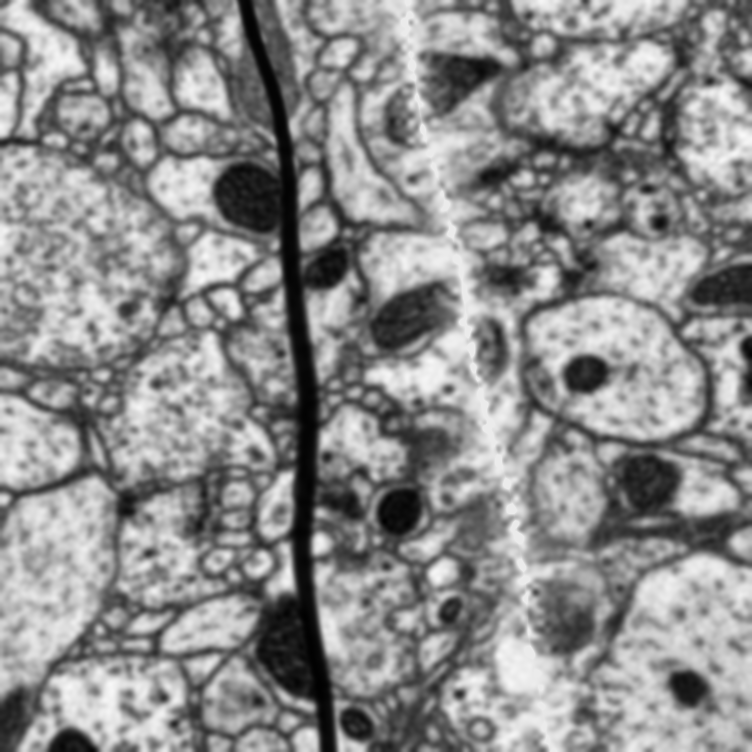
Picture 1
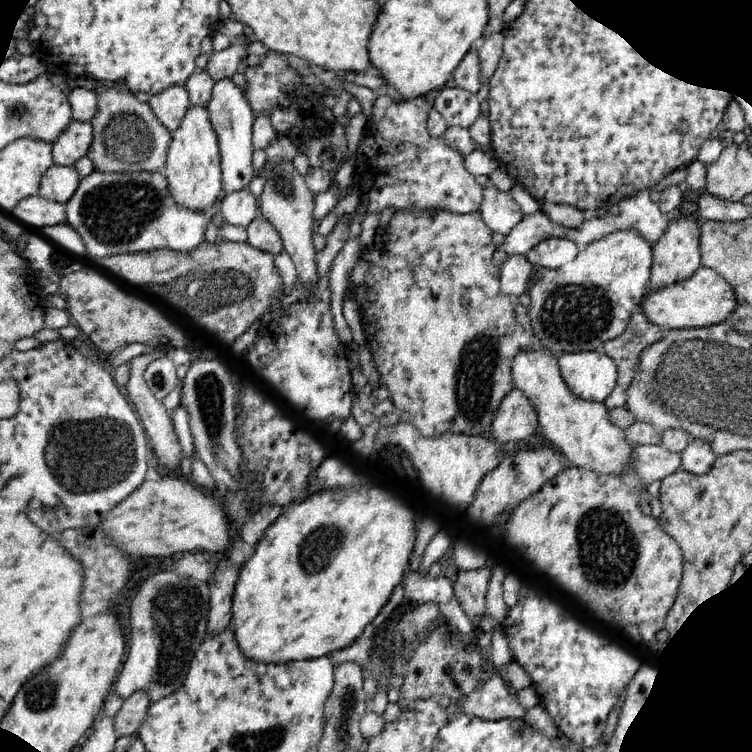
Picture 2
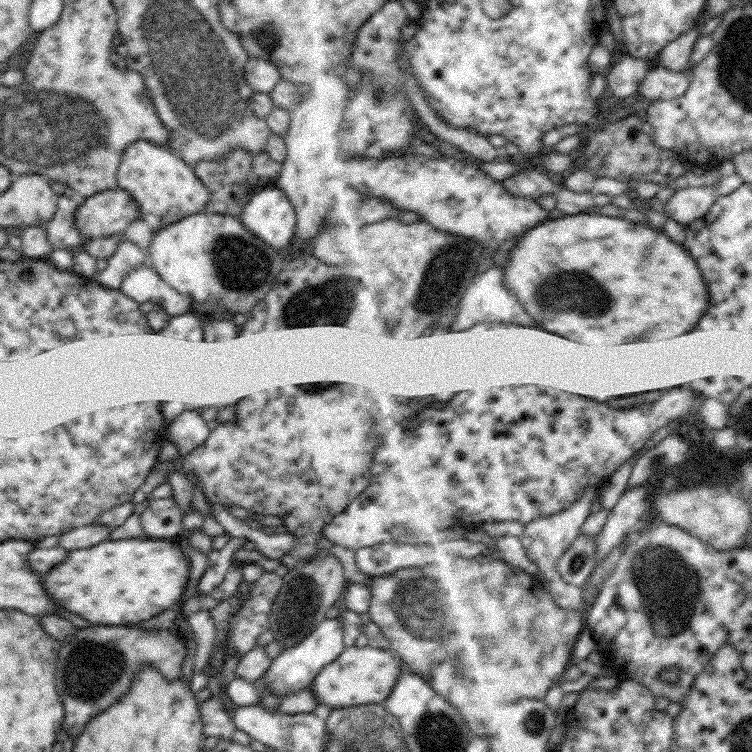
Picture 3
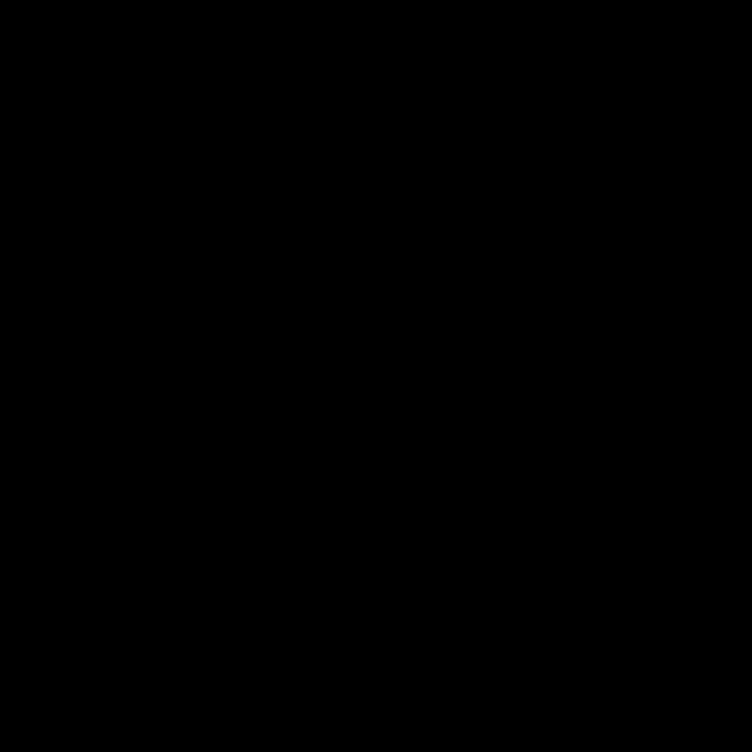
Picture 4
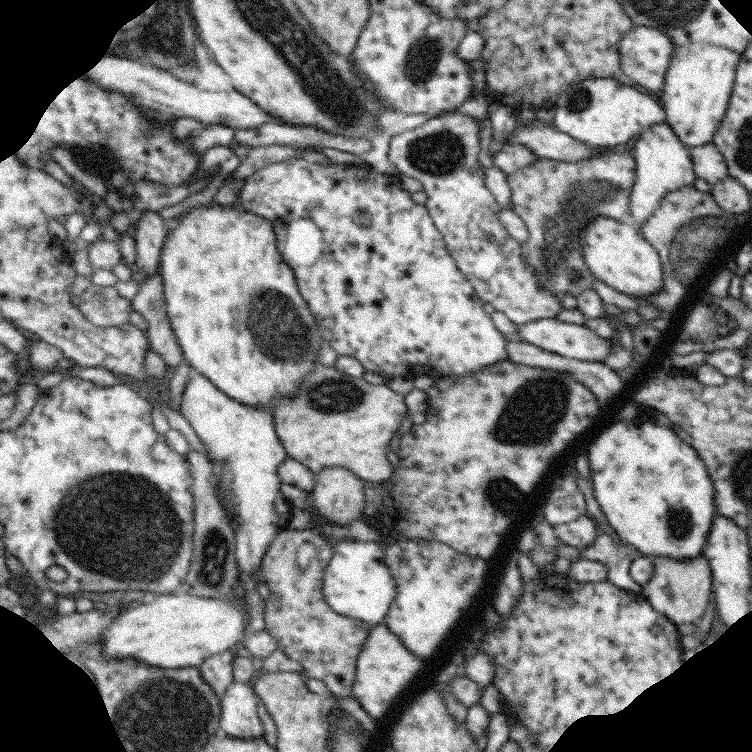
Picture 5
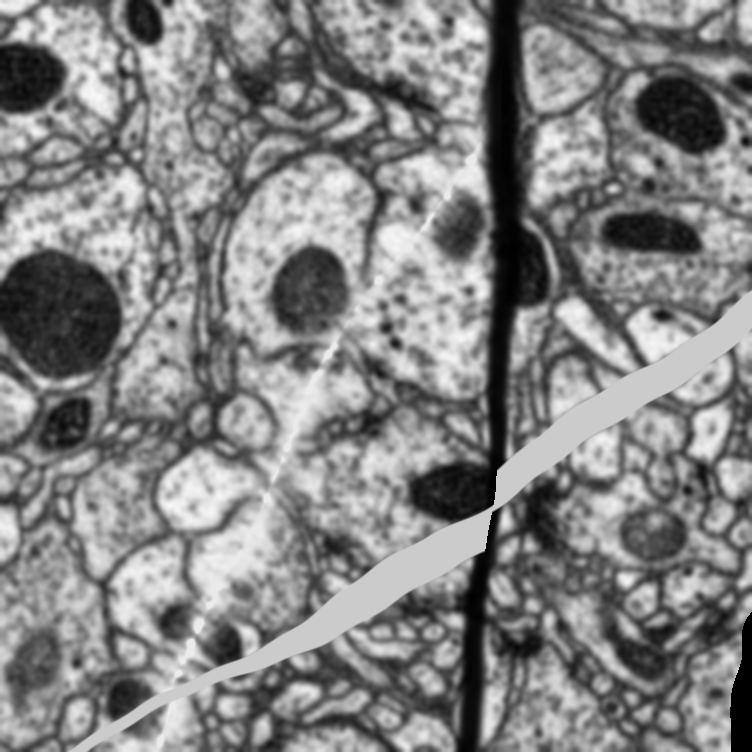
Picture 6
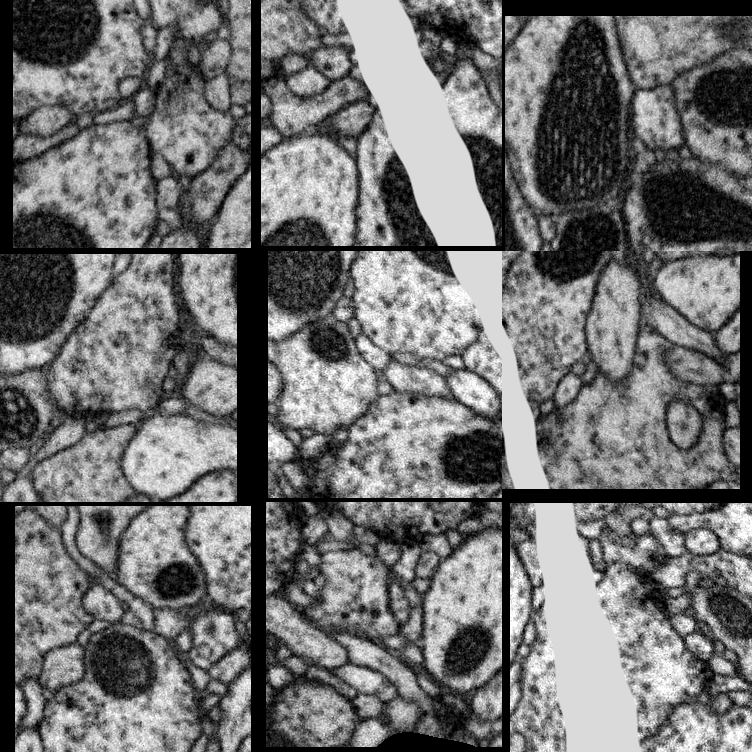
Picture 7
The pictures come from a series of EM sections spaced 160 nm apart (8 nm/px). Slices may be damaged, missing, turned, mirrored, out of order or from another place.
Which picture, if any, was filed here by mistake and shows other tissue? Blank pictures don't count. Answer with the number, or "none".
none

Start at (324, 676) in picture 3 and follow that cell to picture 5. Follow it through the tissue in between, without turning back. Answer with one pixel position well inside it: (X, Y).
(618, 255)

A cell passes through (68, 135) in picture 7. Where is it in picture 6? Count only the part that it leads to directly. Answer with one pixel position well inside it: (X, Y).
(40, 179)

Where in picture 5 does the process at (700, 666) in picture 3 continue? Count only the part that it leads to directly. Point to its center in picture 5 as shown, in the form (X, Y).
(408, 55)

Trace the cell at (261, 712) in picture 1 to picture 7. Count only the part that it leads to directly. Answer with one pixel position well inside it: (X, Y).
(614, 439)

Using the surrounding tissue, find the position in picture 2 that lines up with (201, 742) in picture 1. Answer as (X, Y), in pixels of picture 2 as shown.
(95, 89)

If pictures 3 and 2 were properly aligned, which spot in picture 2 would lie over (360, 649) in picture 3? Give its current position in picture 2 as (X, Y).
(209, 203)

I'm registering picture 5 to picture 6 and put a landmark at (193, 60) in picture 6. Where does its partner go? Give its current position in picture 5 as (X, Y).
(39, 261)

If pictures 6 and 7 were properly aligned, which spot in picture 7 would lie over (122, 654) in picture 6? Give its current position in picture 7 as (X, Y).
(105, 611)

